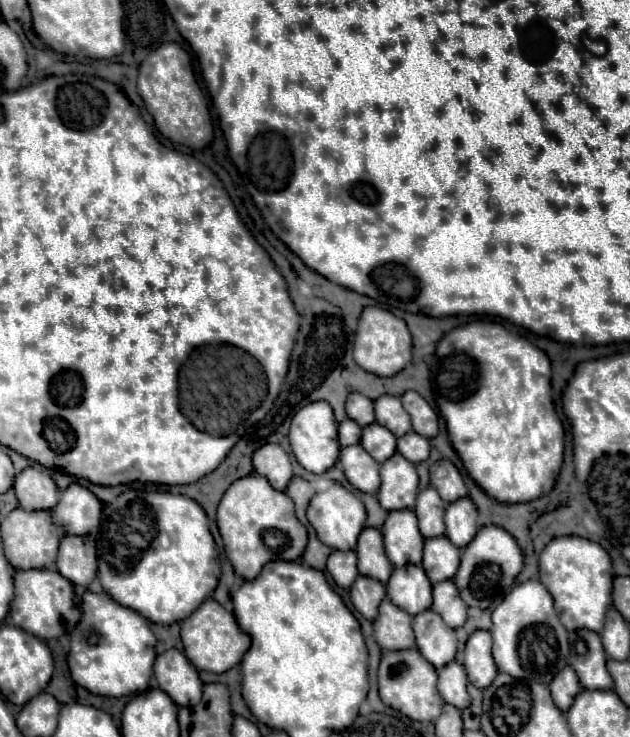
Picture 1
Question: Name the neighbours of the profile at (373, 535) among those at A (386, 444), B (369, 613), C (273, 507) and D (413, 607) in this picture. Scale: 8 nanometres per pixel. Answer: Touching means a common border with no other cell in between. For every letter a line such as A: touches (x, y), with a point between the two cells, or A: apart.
A: apart
B: touches (373, 578)
C: apart
D: touches (390, 575)

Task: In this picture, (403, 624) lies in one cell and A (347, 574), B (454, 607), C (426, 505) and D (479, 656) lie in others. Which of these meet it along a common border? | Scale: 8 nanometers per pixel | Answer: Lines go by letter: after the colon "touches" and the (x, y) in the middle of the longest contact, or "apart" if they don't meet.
A: apart
B: apart
C: apart
D: apart

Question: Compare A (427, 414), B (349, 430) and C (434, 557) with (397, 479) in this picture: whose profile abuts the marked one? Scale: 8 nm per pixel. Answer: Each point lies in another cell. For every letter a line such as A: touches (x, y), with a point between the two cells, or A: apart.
A: apart
B: apart
C: apart

